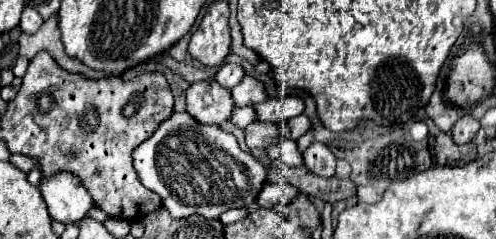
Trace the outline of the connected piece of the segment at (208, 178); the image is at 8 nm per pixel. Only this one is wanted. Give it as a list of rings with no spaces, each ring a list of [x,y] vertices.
[[[175,112],[151,138],[137,146],[133,166],[141,184],[161,196],[163,206],[173,218],[187,218],[191,214],[217,218],[229,208],[243,208],[255,202],[257,192],[267,180],[265,166],[243,152],[235,136],[223,132],[219,126],[199,124],[187,112]]]

